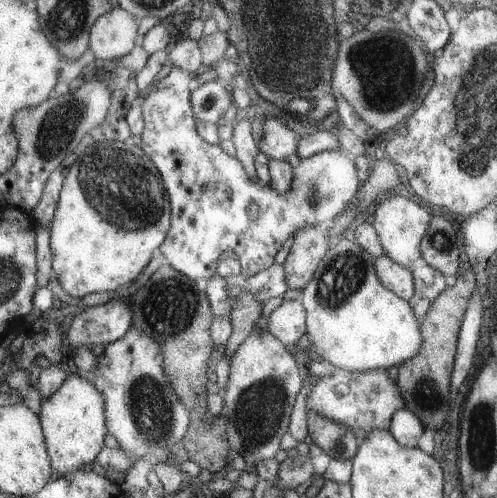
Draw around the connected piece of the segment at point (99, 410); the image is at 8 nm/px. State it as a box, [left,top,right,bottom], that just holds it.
[40,371,110,475]

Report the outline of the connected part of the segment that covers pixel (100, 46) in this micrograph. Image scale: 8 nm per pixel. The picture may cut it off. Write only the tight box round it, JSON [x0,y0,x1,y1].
[91,8,139,66]

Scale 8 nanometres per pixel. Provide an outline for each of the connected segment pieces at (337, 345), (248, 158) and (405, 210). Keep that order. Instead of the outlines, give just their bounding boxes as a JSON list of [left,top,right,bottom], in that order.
[[300,237,423,372],[230,119,259,180],[370,189,433,268]]

